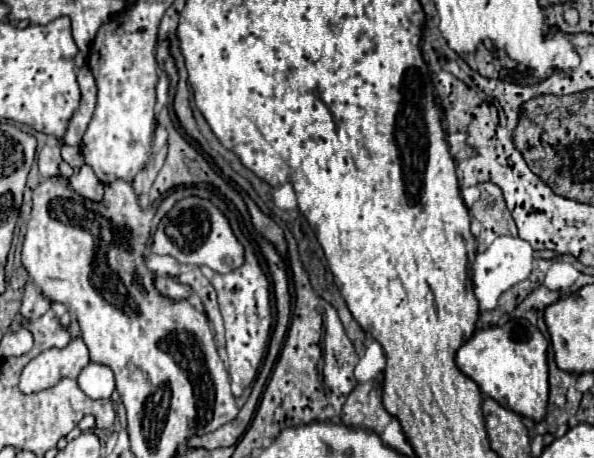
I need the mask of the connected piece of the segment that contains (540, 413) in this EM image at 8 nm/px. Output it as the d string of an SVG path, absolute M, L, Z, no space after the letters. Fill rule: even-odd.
M510 319L502 327L488 327L476 331L468 343L456 353L456 365L460 371L476 381L480 391L498 401L504 409L510 409L522 417L540 423L546 419L548 407L548 341L542 337L536 325L526 319Z

